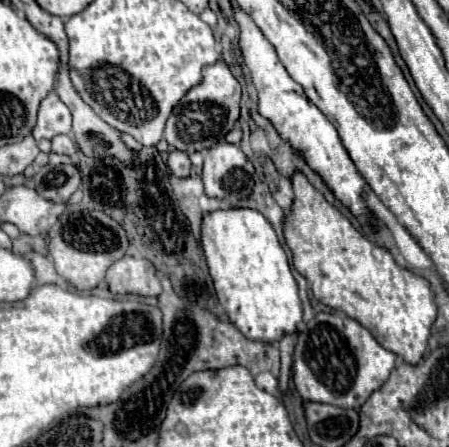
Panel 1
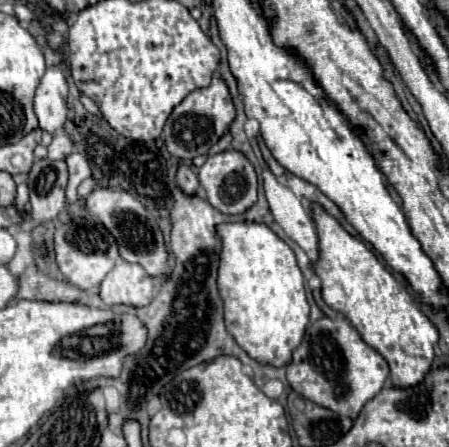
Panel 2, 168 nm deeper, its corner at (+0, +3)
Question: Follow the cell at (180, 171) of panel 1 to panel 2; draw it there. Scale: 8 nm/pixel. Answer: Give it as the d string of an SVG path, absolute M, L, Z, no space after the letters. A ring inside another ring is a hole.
M180 166L178 168L178 172L176 172L176 184L178 184L178 188L186 196L194 196L198 192L198 188L200 188L196 172L192 168L188 168L188 166Z

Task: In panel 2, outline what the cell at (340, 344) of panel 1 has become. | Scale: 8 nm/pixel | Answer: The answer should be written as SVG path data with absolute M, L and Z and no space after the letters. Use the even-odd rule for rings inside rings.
M320 318L308 326L302 344L296 348L292 362L286 366L286 372L294 392L298 392L300 396L304 396L306 400L318 406L326 406L328 410L334 410L336 414L346 414L348 418L354 420L358 418L362 406L382 390L390 370L388 370L388 362L360 338L360 334L354 330L354 326L348 320L334 322L330 318Z

